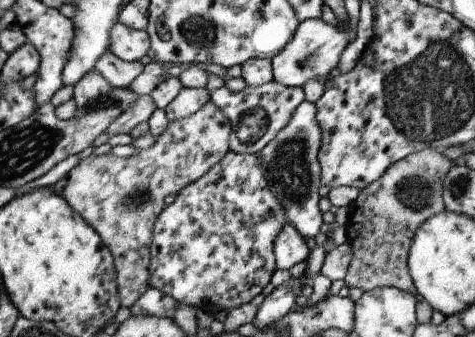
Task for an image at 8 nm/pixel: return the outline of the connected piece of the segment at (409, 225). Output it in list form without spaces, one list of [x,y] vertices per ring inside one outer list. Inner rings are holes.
[[[437,147],[423,148],[392,163],[376,181],[359,190],[345,226],[346,241],[352,247],[352,259],[343,278],[346,287],[358,287],[363,292],[393,287],[416,294],[407,267],[412,235],[420,223],[445,210],[442,179],[454,166],[454,160],[440,155]]]

